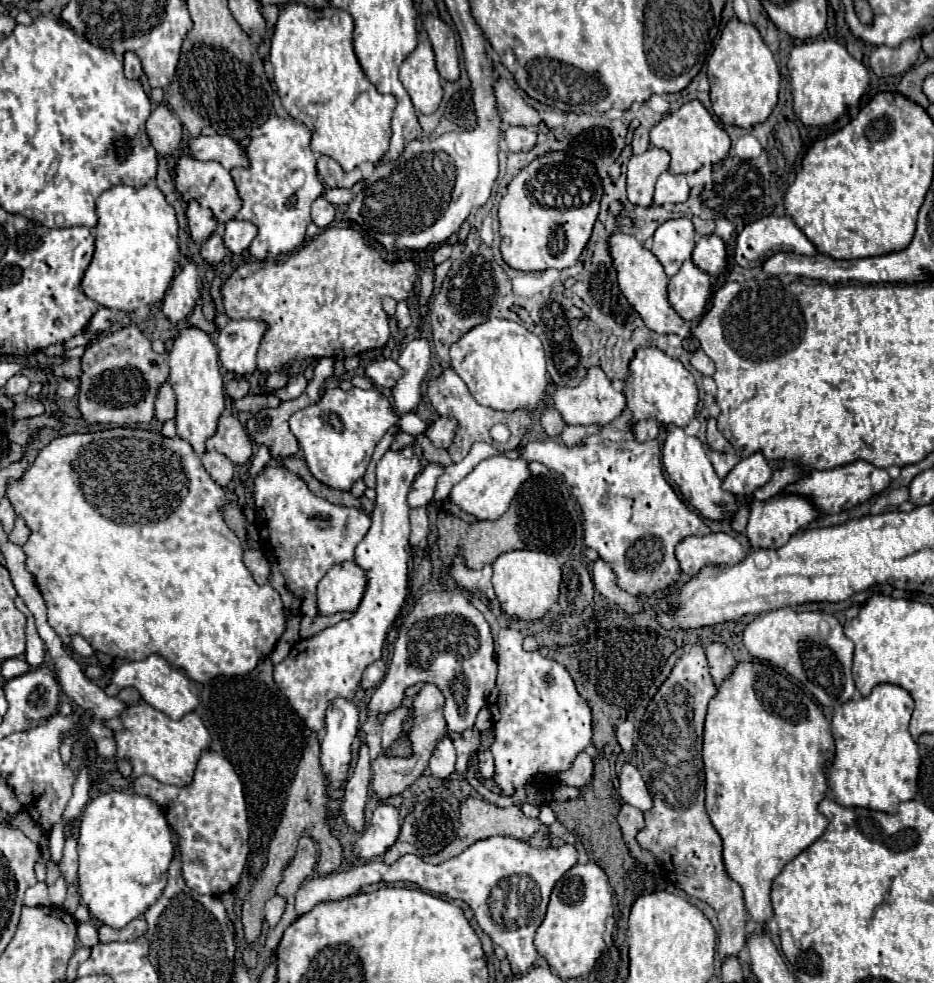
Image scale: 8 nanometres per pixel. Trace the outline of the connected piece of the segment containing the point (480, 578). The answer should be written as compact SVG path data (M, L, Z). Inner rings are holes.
M456 557L454 563L452 563L452 567L450 567L450 575L452 575L452 579L456 581L458 587L468 589L468 591L480 591L490 601L496 599L492 583L490 583L490 577L492 577L492 567L490 565L474 571L474 569L468 569L464 565L462 557Z

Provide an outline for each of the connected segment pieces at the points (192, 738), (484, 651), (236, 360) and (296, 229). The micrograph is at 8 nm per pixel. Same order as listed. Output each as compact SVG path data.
M142 701L138 705L130 705L120 719L126 731L116 733L118 757L130 757L134 765L132 779L136 779L138 775L150 775L160 783L176 785L176 787L184 787L192 783L194 769L198 765L200 755L206 749L210 749L210 733L196 713L188 713L180 721L174 721L162 711Z
M454 589L454 591L430 591L426 595L422 595L414 609L410 611L410 615L406 617L400 635L394 643L394 655L390 661L390 667L386 671L386 677L382 679L382 683L378 685L378 689L374 691L370 703L368 703L368 715L366 721L362 725L362 731L366 733L366 745L370 749L370 757L376 759L382 753L382 745L380 745L380 721L378 715L380 713L390 713L394 709L400 707L404 691L410 685L416 683L432 683L438 685L446 697L446 707L444 707L444 717L448 723L450 731L466 731L474 725L478 711L486 705L486 699L490 695L490 691L494 689L496 683L496 663L494 663L494 643L492 643L492 635L490 635L490 625L486 623L484 615L470 603L470 597L464 595L464 591Z
M250 319L228 321L228 325L218 331L218 339L216 339L216 345L220 349L222 367L226 371L232 371L234 375L254 373L256 371L256 351L258 351L264 331L266 331L266 325L262 325L262 321L250 321Z
M270 117L262 127L250 133L250 145L244 151L248 167L230 171L242 199L242 209L234 219L250 221L258 227L258 235L248 247L254 259L276 259L282 253L296 251L306 241L306 227L312 221L310 205L324 191L316 169L318 155L310 149L310 139L312 133L304 123Z

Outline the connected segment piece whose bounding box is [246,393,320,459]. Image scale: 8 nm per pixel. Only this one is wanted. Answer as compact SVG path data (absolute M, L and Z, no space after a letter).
M304 393L296 399L282 401L276 409L262 409L258 415L250 417L246 423L246 431L250 439L258 445L266 445L270 449L272 459L284 459L296 455L298 441L294 439L288 419L292 413L316 403L320 397L304 397Z

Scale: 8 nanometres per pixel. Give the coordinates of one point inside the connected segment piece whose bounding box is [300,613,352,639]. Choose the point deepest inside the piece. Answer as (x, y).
(309, 625)

